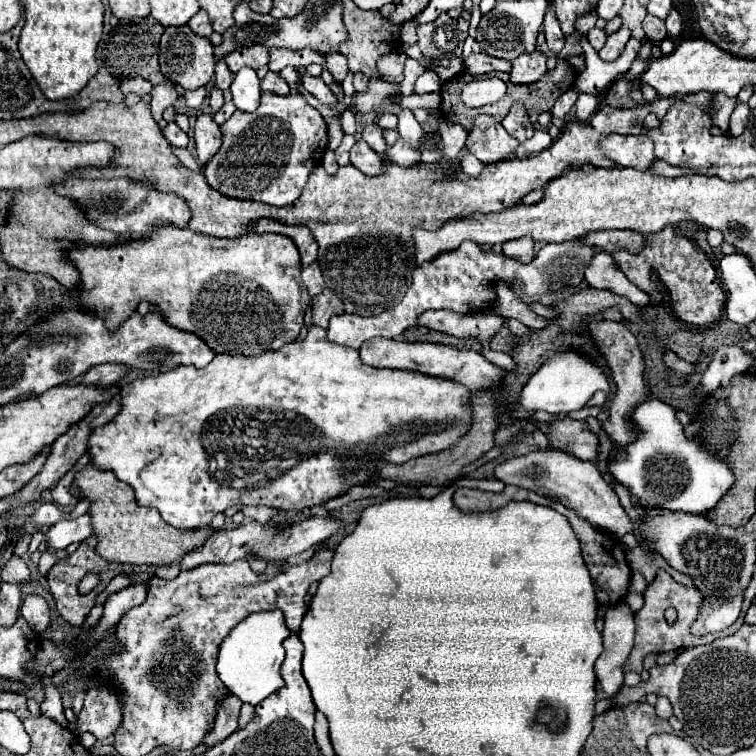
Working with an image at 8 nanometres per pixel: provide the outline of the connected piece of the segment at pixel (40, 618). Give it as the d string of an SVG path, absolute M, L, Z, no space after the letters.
M29 594L25 596L23 604L21 604L21 616L35 628L35 632L43 632L47 628L47 624L51 622L51 612L49 606L45 602L45 598L41 598L39 594Z

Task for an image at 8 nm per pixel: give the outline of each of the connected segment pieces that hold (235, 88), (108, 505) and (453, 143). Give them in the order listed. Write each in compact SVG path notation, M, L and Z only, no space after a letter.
M241 68L235 74L235 80L231 84L231 94L233 94L233 102L239 110L243 112L253 112L259 106L259 98L261 98L261 80L257 78L255 70L251 68Z
M93 462L85 464L81 470L75 472L73 484L79 488L79 498L89 502L87 514L91 516L93 534L97 538L95 552L109 560L121 564L147 564L147 566L165 566L181 562L187 552L201 548L211 534L215 532L211 526L203 526L197 530L179 530L167 524L155 508L139 506L135 500L135 490L125 482L117 480L113 472L101 470Z
M441 122L439 136L441 136L441 144L443 144L441 150L443 150L445 158L449 158L449 160L459 158L463 146L465 146L465 140L467 140L467 132L459 124Z

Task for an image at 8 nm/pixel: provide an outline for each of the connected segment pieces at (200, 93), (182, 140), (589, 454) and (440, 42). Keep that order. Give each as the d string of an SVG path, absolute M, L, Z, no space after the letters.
M205 88L185 90L185 92L183 92L183 98L185 98L187 106L189 106L189 108L195 108L195 110L201 106L201 102L205 100L205 96L207 96L207 90L205 90Z
M171 122L171 124L167 124L167 126L163 128L163 136L165 136L167 142L169 142L171 146L175 146L175 148L187 148L187 144L189 144L189 136L187 136L183 130L179 130L175 122Z
M561 418L549 424L539 424L539 428L547 434L553 448L563 446L563 450L571 452L579 460L599 460L599 436L587 428L587 422Z
M441 14L429 24L417 26L417 46L427 58L455 58L463 52L465 36L457 28L457 20L449 14Z

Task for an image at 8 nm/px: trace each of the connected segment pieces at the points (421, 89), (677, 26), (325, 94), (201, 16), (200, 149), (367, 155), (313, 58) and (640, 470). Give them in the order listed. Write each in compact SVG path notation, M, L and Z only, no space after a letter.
M423 72L423 74L417 78L417 82L415 82L415 92L417 92L417 94L439 92L441 84L443 84L443 82L439 80L439 76L433 76L433 74L429 74L429 72Z
M675 8L669 12L669 16L667 16L665 24L667 24L667 34L669 34L671 38L673 38L673 36L679 36L683 22L681 22L681 16L679 16L679 12L677 12Z
M303 74L303 86L305 86L305 90L309 90L309 94L313 94L323 106L329 106L329 108L335 108L337 106L337 102L339 102L339 98L331 92L331 88L323 82L323 78L319 76L319 78L315 78L315 76L311 76L311 74Z
M199 10L199 12L189 20L189 28L191 28L195 34L199 34L199 36L211 36L211 32L213 32L213 28L211 28L211 24L209 24L209 18L207 18L207 12L203 12L203 10Z
M201 114L193 130L195 130L195 144L197 144L197 160L201 164L207 164L221 148L221 128L213 122L211 114Z
M357 140L351 148L351 164L357 166L367 176L377 176L383 172L383 160L375 154L363 140Z
M271 48L269 50L269 70L271 72L279 72L285 66L293 66L293 68L301 68L301 66L309 66L309 64L323 64L325 58L317 52L311 50L289 50L289 48Z
M655 398L643 400L631 418L643 430L643 436L625 448L625 460L613 460L609 464L609 472L619 484L629 488L639 504L703 514L731 488L733 472L725 462L705 452L697 440L687 440L683 436L683 426L677 422L673 406Z

